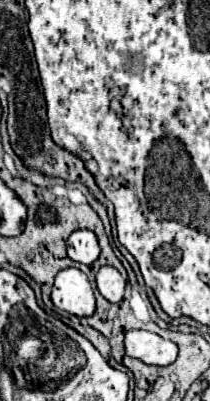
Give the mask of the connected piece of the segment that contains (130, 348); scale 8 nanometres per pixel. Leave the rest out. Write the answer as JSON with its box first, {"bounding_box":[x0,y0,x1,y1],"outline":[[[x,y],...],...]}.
{"bounding_box":[125,331,177,365],"outline":[[[127,331],[125,333],[125,353],[129,357],[135,357],[147,365],[171,365],[177,357],[177,345],[173,341],[167,341],[151,331]]]}

